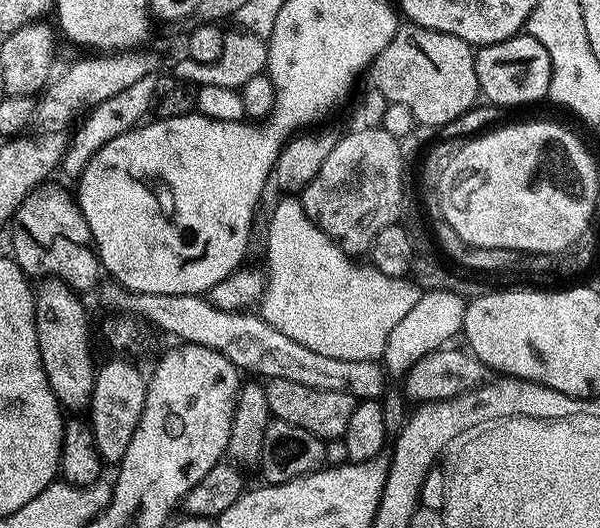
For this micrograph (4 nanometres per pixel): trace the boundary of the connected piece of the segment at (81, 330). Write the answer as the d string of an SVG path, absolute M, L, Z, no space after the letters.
M46 279L43 282L36 289L34 318L46 378L63 410L89 410L96 364L90 354L90 317L86 314L86 305L78 298L81 296L63 281Z

